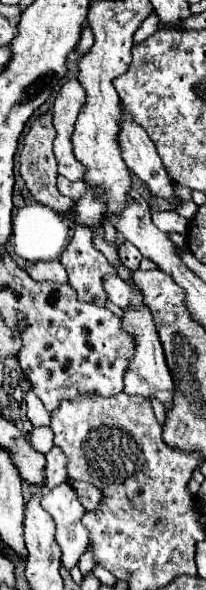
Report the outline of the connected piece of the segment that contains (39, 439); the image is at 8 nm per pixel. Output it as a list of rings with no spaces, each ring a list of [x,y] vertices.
[[[42,426],[42,428],[34,428],[32,430],[32,436],[30,436],[30,444],[32,448],[36,448],[38,452],[46,454],[52,444],[54,444],[54,432],[50,426]]]

